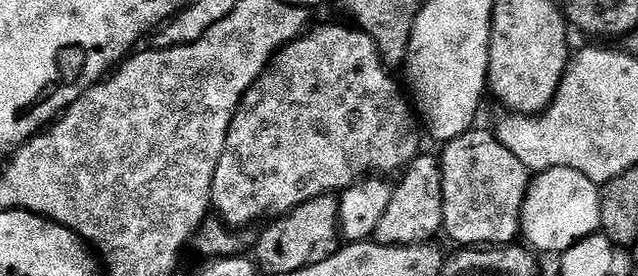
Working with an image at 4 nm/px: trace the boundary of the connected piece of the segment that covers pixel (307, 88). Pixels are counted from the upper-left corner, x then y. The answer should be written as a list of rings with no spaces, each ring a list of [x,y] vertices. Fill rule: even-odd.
[[[348,26],[349,28],[314,27],[307,33],[299,35],[294,41],[290,41],[285,47],[281,47],[272,56],[272,60],[268,62],[268,68],[257,77],[254,85],[250,85],[248,92],[241,97],[240,107],[234,113],[232,123],[228,126],[226,145],[222,149],[222,157],[218,157],[218,169],[214,173],[214,181],[212,182],[211,206],[214,208],[215,214],[217,211],[221,215],[219,218],[233,229],[245,229],[244,227],[258,222],[259,219],[265,218],[264,220],[267,220],[269,217],[287,215],[298,205],[302,205],[319,195],[343,193],[365,177],[371,175],[388,177],[391,176],[391,171],[403,172],[421,150],[420,137],[422,138],[422,135],[418,130],[417,116],[414,114],[402,87],[402,92],[400,92],[399,85],[392,83],[391,77],[388,76],[388,71],[384,68],[387,67],[385,60],[380,58],[380,50],[376,47],[375,39],[369,37],[365,31],[353,29],[351,26]]]

